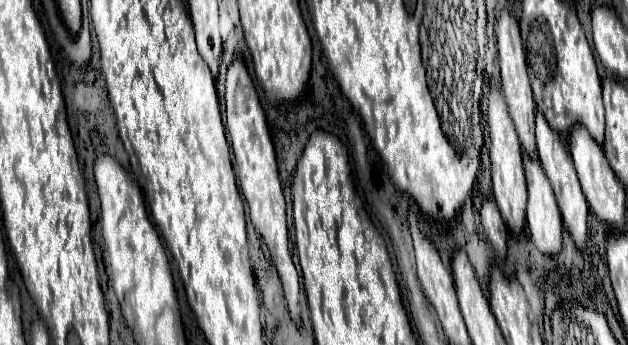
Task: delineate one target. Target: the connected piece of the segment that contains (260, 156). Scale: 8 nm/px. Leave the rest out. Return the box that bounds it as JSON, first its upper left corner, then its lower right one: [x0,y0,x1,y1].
[226,57,300,323]

